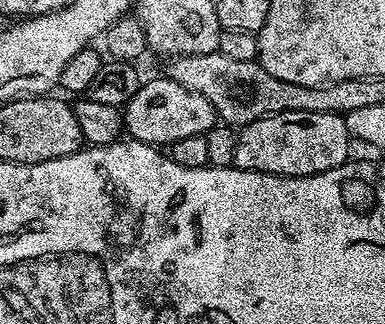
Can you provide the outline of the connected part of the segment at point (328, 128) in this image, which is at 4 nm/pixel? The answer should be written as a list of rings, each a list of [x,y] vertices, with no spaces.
[[[282,111],[243,126],[236,133],[236,150],[232,165],[279,177],[309,177],[349,160],[350,134],[339,113]]]

